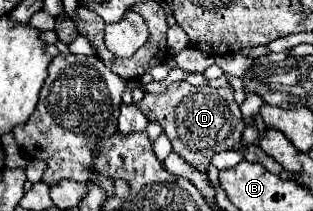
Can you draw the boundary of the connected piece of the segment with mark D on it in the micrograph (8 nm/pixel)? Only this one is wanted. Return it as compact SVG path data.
M172 82L162 94L146 92L144 98L136 102L136 106L150 122L158 122L162 126L162 132L172 142L172 152L184 158L198 172L206 174L210 158L224 150L240 150L244 154L244 160L258 162L274 174L282 172L282 166L278 166L278 162L272 156L268 156L260 146L256 144L242 146L244 122L238 104L234 100L232 88L212 88L212 86L192 86L188 82Z

